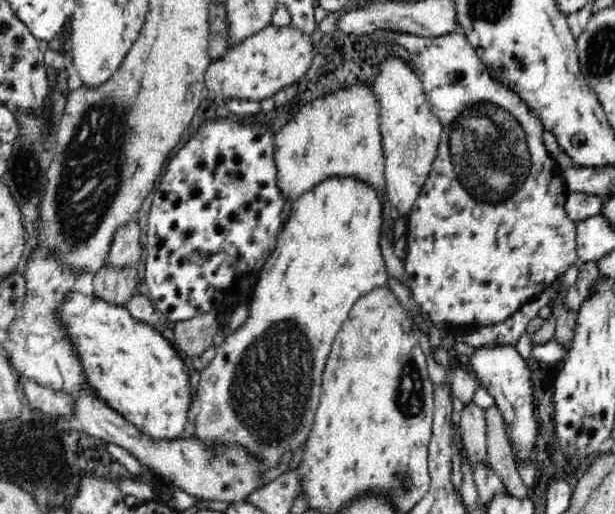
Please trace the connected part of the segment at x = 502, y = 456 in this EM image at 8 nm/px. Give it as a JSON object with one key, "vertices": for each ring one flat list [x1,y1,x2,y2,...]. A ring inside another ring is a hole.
{"vertices":[[496,404,484,410,486,410,488,458,491,468,498,474,509,495,526,498,529,487,522,481,515,466,515,455,506,434,506,418]]}

